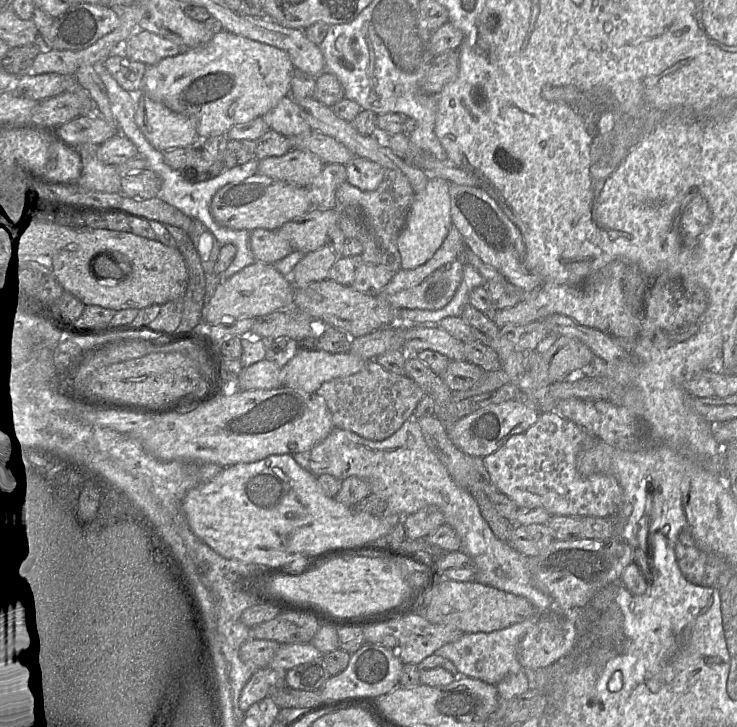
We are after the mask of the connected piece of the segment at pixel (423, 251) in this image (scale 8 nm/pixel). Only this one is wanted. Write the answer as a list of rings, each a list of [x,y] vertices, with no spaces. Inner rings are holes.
[[[429,177],[426,187],[415,194],[405,226],[398,238],[401,269],[411,270],[433,257],[452,227],[450,182],[440,177]]]

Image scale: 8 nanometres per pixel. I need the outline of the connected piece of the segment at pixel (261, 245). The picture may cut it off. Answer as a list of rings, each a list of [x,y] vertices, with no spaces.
[[[254,229],[250,232],[250,248],[256,261],[274,264],[294,249],[277,230]]]

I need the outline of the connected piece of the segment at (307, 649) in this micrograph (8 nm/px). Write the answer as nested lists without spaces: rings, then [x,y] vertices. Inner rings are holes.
[[[311,643],[281,644],[269,667],[286,672],[298,665],[311,662],[324,654]]]

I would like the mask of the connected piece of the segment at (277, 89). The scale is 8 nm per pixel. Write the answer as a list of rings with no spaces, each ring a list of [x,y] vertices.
[[[223,29],[204,45],[184,49],[178,55],[147,65],[141,91],[172,111],[191,119],[200,140],[203,140],[210,136],[226,134],[231,127],[261,118],[273,109],[283,97],[290,94],[294,69],[285,51]]]

